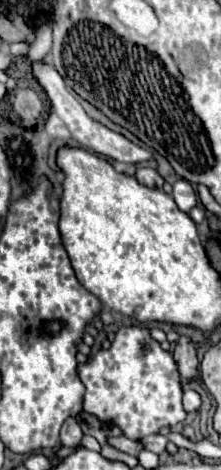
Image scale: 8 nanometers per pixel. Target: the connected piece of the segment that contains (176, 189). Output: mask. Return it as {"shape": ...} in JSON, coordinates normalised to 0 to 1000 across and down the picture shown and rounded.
{"shape":[[[801,383],[783,391],[783,426],[819,451],[855,451],[873,438],[891,438],[891,409],[846,383]]]}

